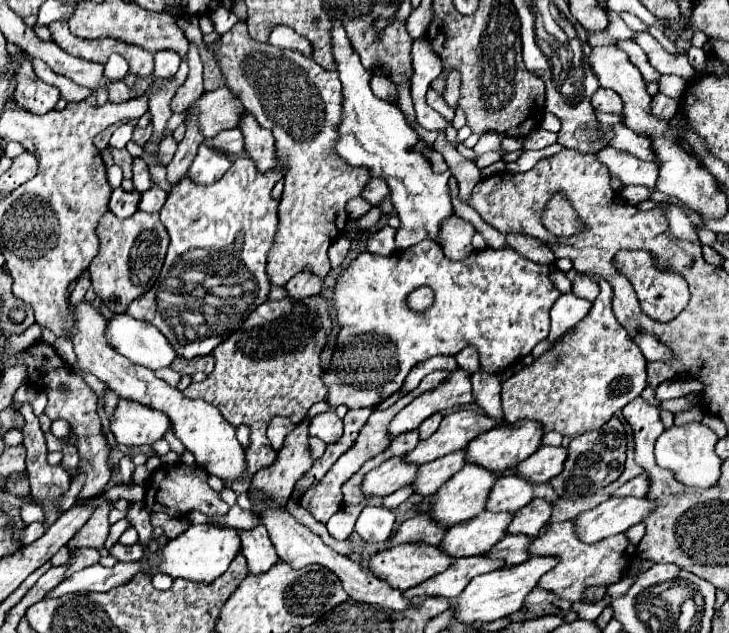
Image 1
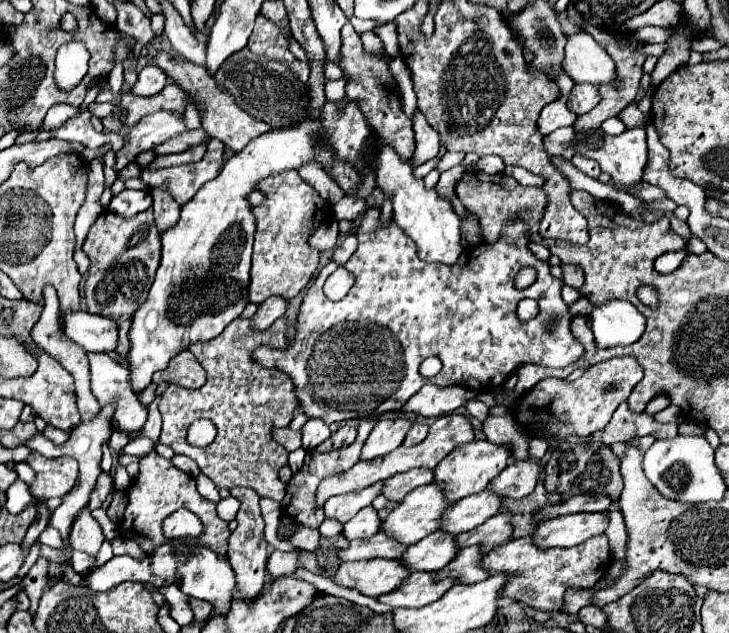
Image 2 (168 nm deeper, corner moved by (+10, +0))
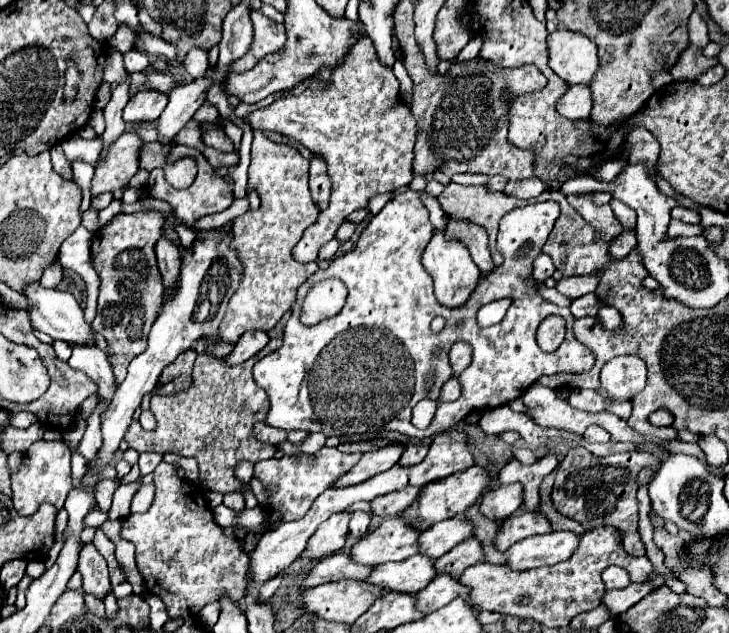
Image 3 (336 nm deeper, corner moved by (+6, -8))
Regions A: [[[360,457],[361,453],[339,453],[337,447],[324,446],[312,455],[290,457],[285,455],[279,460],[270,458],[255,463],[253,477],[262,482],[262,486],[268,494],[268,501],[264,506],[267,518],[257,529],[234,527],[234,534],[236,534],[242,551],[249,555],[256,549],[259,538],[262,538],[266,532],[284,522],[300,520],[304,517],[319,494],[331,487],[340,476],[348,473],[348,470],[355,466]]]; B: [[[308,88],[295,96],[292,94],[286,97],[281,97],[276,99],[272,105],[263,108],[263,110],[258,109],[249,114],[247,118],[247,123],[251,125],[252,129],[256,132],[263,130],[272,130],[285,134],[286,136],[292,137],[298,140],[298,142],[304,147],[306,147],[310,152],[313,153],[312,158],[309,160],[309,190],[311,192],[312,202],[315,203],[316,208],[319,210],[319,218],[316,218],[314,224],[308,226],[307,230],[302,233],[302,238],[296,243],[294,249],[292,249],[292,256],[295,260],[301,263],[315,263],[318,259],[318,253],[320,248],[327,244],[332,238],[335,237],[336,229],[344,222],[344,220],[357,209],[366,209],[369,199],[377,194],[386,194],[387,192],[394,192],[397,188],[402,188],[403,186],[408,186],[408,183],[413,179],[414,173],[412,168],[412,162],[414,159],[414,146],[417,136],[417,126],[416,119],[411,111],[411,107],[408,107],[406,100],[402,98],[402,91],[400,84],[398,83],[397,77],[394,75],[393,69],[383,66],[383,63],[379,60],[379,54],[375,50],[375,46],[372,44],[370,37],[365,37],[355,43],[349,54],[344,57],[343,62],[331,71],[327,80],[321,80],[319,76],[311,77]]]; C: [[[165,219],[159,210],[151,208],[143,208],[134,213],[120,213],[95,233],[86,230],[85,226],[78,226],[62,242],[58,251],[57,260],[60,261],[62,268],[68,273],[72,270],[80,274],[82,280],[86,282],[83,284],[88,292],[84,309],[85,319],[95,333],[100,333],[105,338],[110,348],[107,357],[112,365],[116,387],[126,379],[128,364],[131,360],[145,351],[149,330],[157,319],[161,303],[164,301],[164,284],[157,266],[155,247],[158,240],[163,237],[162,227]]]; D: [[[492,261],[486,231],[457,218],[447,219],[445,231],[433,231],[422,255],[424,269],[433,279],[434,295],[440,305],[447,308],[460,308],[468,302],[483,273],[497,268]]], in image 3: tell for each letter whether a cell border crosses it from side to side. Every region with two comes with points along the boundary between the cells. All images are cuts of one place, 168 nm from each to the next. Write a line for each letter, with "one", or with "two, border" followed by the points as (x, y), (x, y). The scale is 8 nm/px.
A: one
B: two, border (313, 155), (318, 155), (323, 160), (327, 175), (330, 178), (328, 204), (319, 211)
C: two, border (93, 233), (90, 240), (90, 260), (100, 282), (96, 299), (96, 312), (91, 325)
D: two, border (445, 231), (444, 236), (447, 239), (457, 239), (468, 250), (471, 260), (482, 273)

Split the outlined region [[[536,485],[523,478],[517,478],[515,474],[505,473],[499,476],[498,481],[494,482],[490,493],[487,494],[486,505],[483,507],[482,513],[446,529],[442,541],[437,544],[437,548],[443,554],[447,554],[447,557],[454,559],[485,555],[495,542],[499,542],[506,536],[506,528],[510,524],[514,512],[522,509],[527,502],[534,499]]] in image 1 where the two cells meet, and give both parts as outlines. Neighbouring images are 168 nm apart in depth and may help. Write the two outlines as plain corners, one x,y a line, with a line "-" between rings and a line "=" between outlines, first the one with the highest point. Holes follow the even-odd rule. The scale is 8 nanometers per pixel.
505,473
499,476
498,481
491,487
483,511
514,514
534,499
536,485
523,478
517,478
515,474
=
482,511
474,518
446,529
437,548
454,559
485,555
495,542
506,536
512,518
513,514
509,513

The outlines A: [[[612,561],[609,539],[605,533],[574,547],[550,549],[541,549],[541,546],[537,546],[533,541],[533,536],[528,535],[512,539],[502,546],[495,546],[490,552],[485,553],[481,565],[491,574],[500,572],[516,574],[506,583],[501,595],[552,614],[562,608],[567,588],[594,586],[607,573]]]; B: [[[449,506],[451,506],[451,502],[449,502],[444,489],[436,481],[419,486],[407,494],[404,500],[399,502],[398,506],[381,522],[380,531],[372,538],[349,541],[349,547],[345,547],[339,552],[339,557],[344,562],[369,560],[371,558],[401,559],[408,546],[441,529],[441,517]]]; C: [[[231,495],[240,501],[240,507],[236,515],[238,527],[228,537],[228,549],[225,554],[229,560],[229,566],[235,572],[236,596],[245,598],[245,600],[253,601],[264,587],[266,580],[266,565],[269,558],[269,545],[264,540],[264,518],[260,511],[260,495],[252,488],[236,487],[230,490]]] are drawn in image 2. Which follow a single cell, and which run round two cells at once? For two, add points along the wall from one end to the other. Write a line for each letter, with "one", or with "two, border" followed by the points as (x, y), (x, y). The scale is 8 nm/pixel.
A: one
B: two, border (380, 529), (383, 529), (393, 539), (408, 545)
C: one

